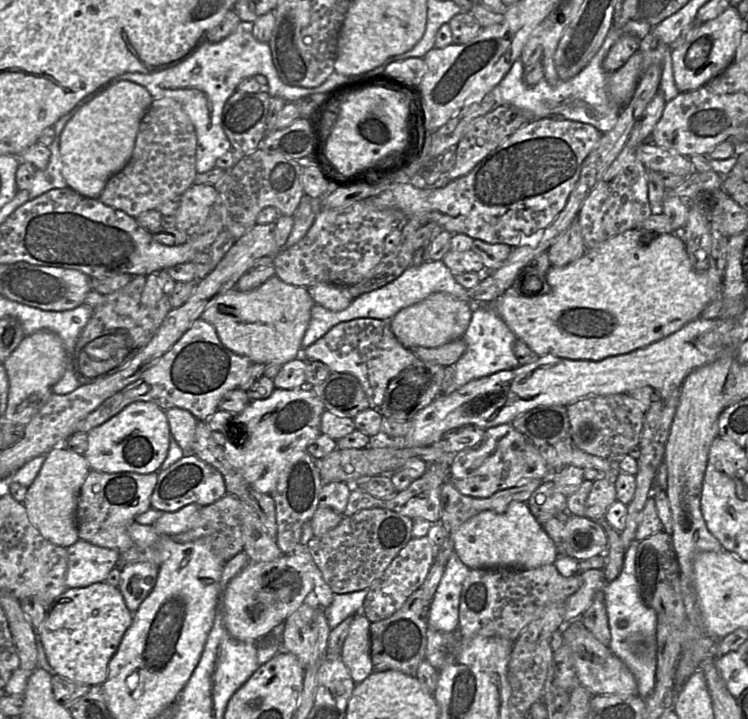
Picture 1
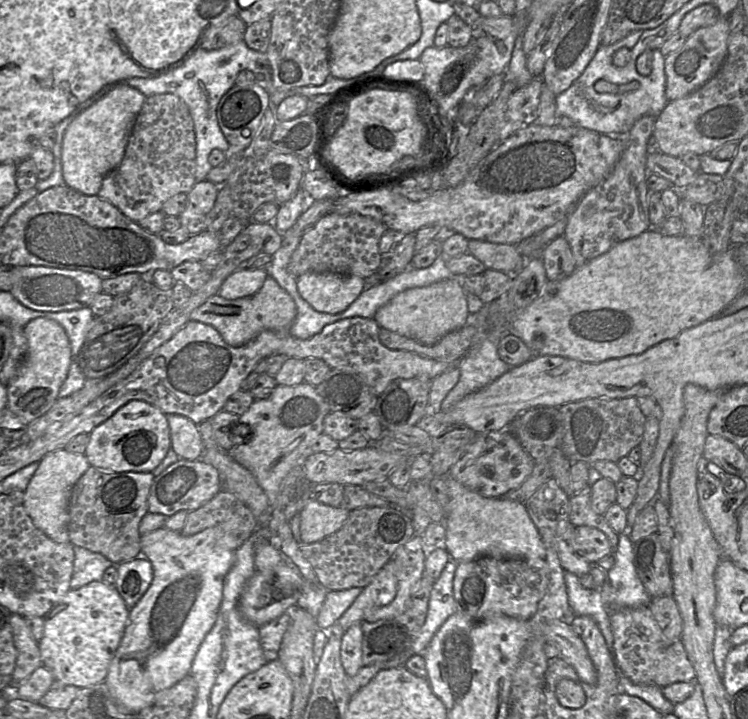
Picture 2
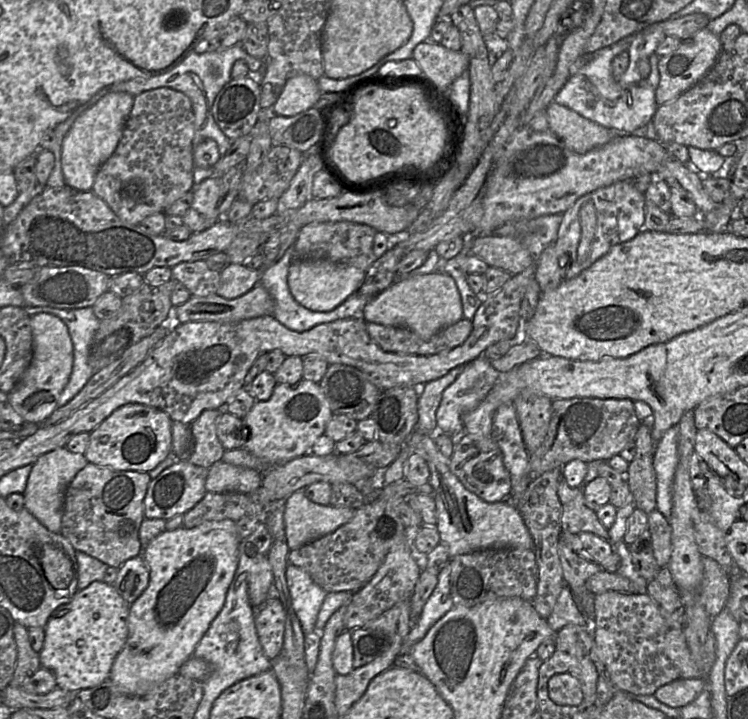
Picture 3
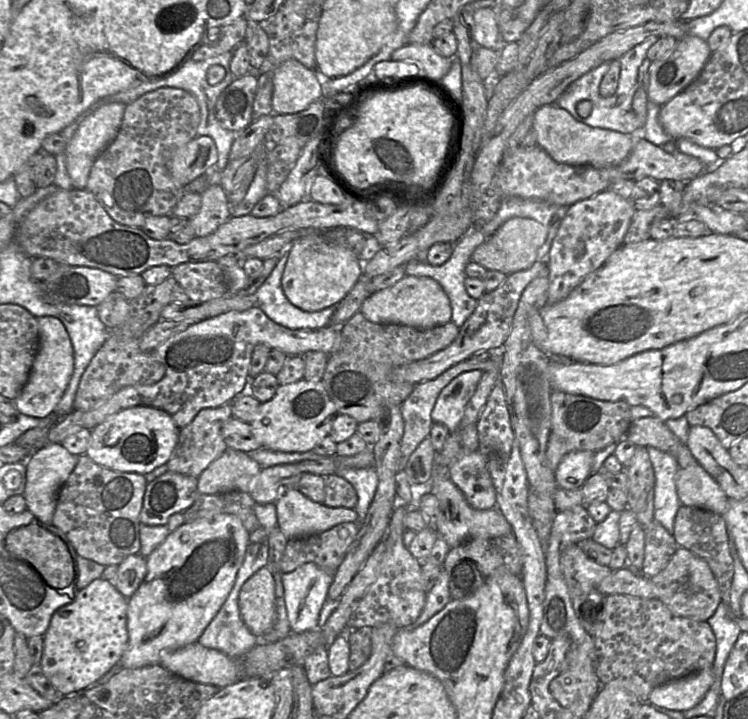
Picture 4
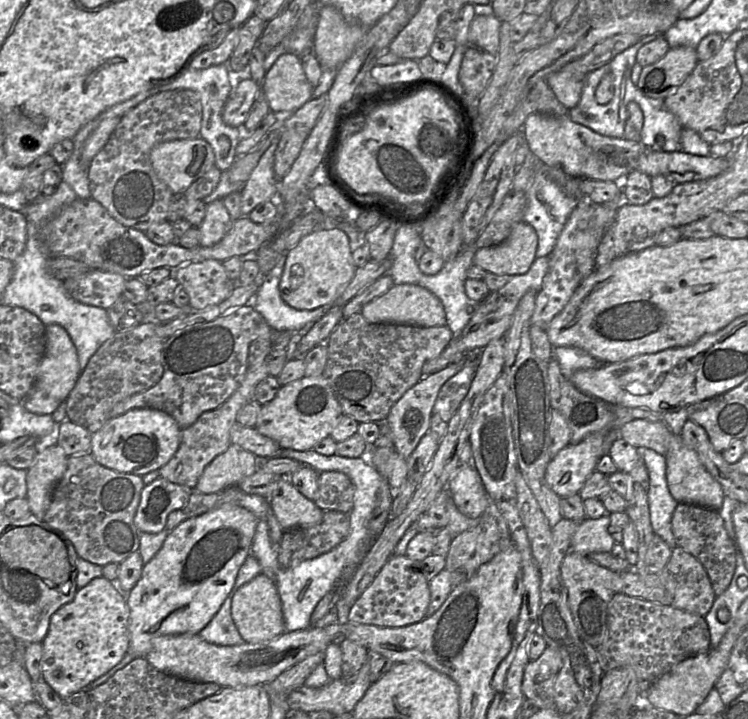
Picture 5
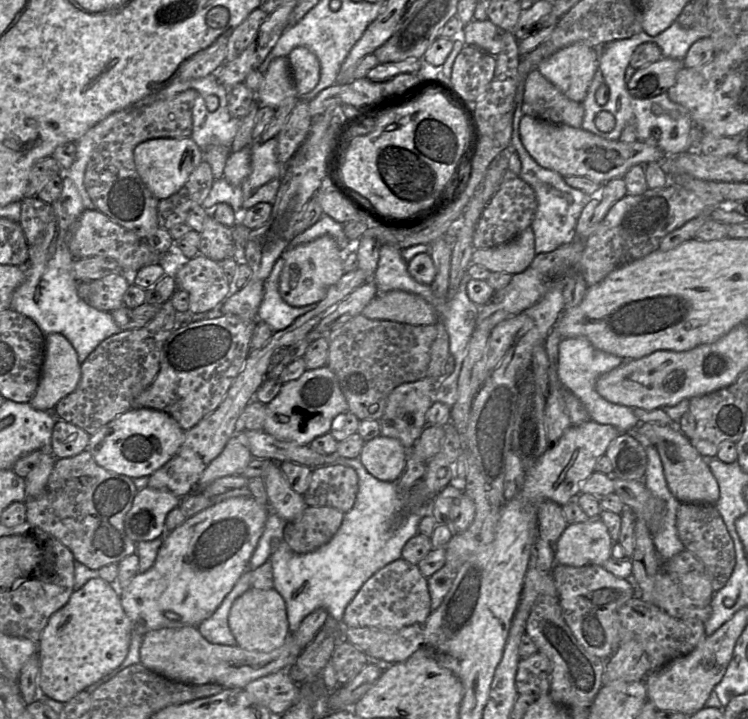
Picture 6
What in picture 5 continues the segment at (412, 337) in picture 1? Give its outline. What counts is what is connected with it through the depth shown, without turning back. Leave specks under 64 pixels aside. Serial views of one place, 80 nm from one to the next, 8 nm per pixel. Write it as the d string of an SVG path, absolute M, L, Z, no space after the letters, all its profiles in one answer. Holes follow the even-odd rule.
M394 284L387 292L364 305L360 314L375 324L408 324L419 327L446 325L446 315L440 299L428 289L415 284Z

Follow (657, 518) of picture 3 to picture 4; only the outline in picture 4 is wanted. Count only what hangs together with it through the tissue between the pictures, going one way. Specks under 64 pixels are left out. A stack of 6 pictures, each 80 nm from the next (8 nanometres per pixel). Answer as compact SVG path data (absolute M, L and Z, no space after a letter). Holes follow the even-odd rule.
M656 519L645 527L645 558L641 573L653 577L668 564L678 545L673 534L669 533Z

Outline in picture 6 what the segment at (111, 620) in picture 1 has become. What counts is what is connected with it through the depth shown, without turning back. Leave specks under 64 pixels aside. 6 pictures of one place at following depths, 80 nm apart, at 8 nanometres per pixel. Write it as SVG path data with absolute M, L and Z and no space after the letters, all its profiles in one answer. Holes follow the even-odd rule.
M97 577L76 589L68 602L49 618L38 641L40 672L38 691L42 696L66 703L122 664L129 650L132 622L121 603L119 588Z

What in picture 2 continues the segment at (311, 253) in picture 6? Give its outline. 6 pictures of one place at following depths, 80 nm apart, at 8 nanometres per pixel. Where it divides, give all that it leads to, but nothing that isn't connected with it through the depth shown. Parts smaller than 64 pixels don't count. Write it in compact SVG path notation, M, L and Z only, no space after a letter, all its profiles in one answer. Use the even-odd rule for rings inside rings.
M333 272L306 273L296 278L297 290L314 310L337 314L346 310L365 289L365 279Z

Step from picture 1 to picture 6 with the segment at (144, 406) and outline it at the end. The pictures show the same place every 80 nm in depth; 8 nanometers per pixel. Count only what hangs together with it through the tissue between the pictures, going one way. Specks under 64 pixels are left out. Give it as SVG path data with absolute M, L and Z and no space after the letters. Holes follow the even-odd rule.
M132 408L90 436L88 450L104 469L132 479L149 477L179 450L185 431L169 414L150 408Z

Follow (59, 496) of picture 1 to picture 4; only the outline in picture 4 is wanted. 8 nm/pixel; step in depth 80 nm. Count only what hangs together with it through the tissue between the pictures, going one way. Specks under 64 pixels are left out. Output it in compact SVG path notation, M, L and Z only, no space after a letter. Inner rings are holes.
M56 443L46 444L34 450L25 461L26 484L23 497L26 501L26 509L43 524L52 524L58 492L75 468L77 461L77 455Z

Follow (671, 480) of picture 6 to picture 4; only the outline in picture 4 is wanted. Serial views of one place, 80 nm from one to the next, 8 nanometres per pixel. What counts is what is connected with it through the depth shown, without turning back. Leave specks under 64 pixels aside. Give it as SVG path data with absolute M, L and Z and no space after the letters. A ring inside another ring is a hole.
M699 463L678 470L676 489L681 505L721 515L729 506L730 500L725 492Z

